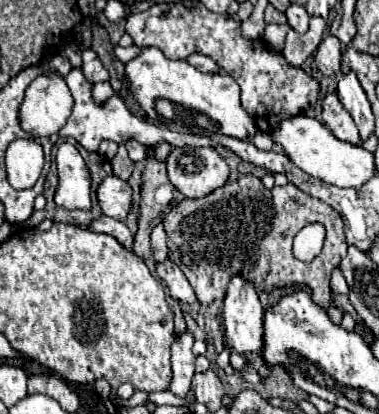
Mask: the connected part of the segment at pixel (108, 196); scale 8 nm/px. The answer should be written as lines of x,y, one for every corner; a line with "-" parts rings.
107,175
97,189
97,199
103,215
125,221
131,207
131,187
127,181

